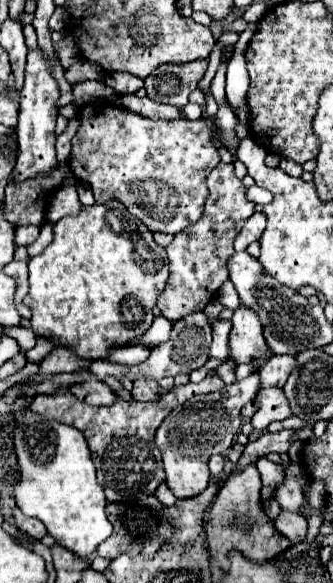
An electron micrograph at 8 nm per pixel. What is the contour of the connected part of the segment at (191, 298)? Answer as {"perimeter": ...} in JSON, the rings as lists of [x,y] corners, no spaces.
{"perimeter":[[[220,162],[206,178],[208,200],[202,218],[174,236],[166,246],[170,278],[166,288],[158,296],[158,308],[164,318],[170,322],[180,320],[182,316],[204,310],[204,306],[216,296],[218,288],[228,280],[226,260],[232,256],[232,242],[242,230],[244,222],[254,214],[254,204],[246,200],[246,186],[234,176],[234,164]]]}

